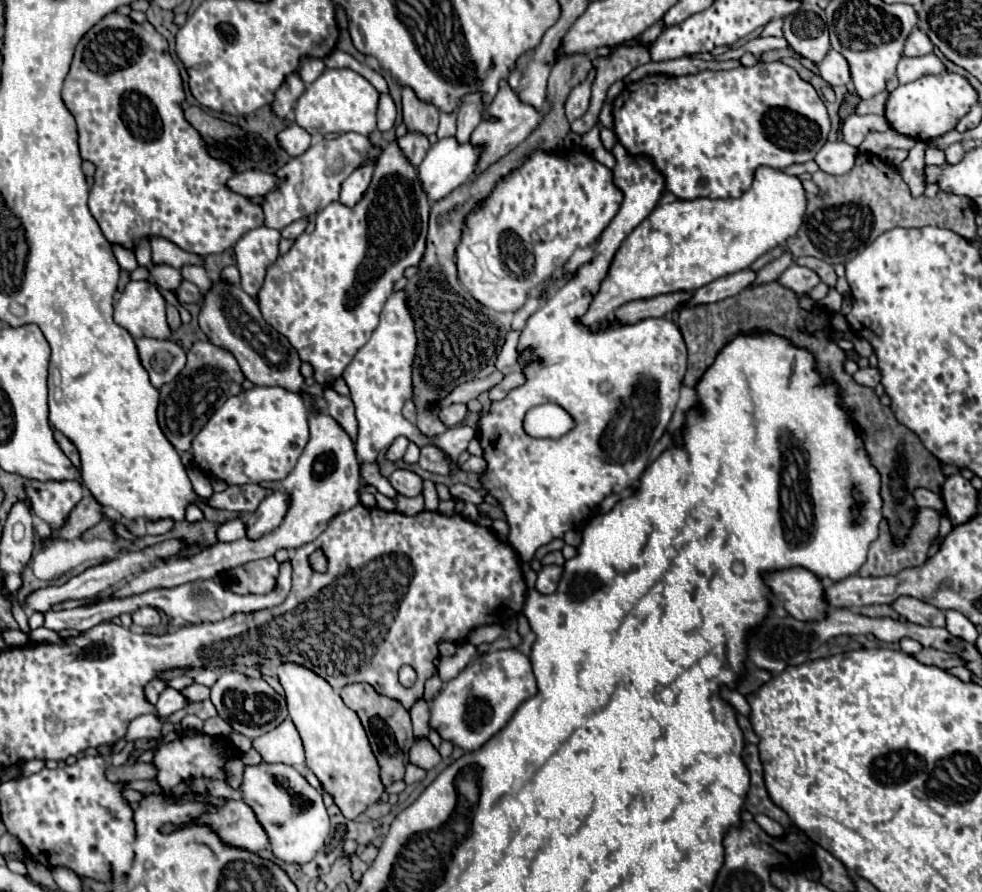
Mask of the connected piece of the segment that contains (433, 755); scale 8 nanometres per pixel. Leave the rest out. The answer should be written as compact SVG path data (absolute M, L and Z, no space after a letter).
M421 738L421 740L415 740L411 750L409 750L409 762L423 768L423 770L431 770L433 766L437 766L441 762L442 757L439 756L437 748L427 740L427 738Z

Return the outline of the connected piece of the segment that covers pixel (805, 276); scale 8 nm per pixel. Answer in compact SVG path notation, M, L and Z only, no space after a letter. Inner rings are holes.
M791 264L779 278L777 282L783 286L783 288L789 288L797 294L805 294L809 292L813 286L819 284L819 276L809 270L809 268L803 268L803 266L797 266L797 264Z

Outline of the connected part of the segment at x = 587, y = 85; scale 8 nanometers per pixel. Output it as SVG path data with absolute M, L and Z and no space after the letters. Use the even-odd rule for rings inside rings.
M591 70L589 78L576 86L569 94L565 103L565 114L568 121L581 117L589 108L591 98L591 86L595 78L595 70Z

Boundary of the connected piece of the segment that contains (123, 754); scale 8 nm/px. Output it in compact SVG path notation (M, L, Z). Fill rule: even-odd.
M127 742L125 747L120 752L111 755L110 762L114 766L122 766L127 762L129 755L133 751L135 751L134 742Z

